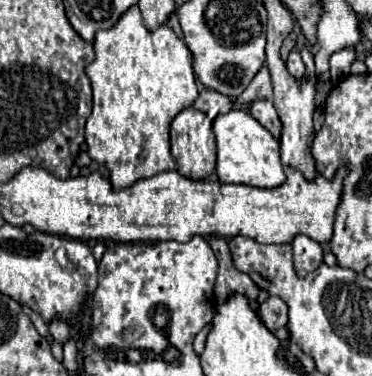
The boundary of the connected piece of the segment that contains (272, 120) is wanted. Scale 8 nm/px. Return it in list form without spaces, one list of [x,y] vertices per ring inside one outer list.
[[[258,99],[258,101],[254,101],[254,103],[250,105],[250,113],[252,113],[252,117],[254,117],[256,121],[260,121],[274,137],[280,137],[280,127],[282,127],[282,123],[280,123],[280,119],[278,119],[278,115],[276,115],[276,109],[274,109],[272,101],[268,101],[268,99]]]

